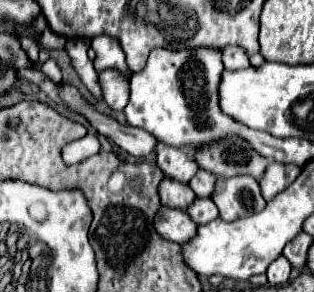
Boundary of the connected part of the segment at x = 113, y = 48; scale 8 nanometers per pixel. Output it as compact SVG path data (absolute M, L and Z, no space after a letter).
M97 35L91 39L91 47L95 49L97 57L93 61L95 69L97 71L103 71L103 69L119 69L127 75L131 75L131 71L127 69L125 65L125 55L121 51L121 45L115 37L109 37L109 35Z

